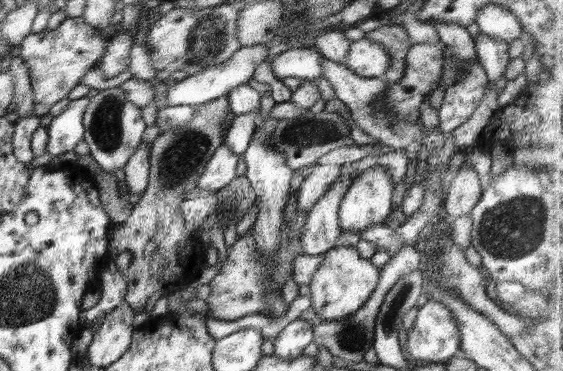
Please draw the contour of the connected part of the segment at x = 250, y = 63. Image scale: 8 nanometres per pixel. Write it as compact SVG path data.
M265 44L241 46L227 61L202 69L199 74L187 77L181 82L176 82L173 87L169 86L164 99L159 99L165 107L178 105L198 106L215 99L226 97L231 90L242 84L249 84L253 80L255 69L267 59L268 48Z

